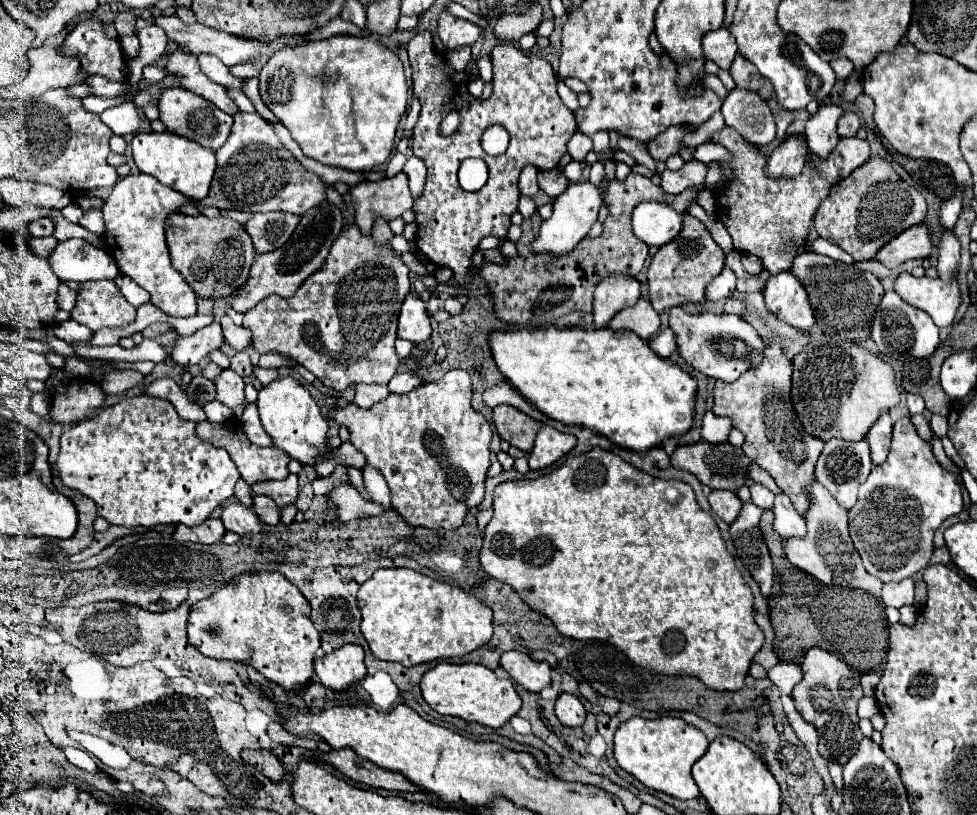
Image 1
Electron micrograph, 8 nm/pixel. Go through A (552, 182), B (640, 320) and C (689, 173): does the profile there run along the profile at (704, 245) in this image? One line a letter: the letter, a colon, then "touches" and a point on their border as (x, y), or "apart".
A: apart
B: touches (652, 305)
C: apart

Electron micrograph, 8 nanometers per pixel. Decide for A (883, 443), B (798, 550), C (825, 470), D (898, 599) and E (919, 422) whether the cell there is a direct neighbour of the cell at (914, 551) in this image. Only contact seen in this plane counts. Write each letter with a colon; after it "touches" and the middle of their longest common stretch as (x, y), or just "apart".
A: touches (889, 447)
B: touches (852, 540)
C: touches (859, 487)
D: touches (898, 580)
E: touches (917, 431)

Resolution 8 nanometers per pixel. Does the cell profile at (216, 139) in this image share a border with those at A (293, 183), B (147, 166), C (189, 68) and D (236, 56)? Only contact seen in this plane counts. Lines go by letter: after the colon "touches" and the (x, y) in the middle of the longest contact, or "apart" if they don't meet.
A: touches (228, 135)
B: touches (191, 139)
C: touches (206, 99)
D: apart

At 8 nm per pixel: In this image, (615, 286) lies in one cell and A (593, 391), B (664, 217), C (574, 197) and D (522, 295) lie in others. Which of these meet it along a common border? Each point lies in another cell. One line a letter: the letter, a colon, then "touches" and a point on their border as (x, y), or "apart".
A: touches (599, 327)
B: apart
C: apart
D: touches (600, 281)

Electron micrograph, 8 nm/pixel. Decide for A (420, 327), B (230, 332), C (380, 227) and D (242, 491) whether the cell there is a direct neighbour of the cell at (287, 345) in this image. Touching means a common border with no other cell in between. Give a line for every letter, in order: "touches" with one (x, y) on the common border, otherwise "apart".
A: touches (398, 315)
B: touches (250, 331)
C: touches (379, 243)
D: apart

